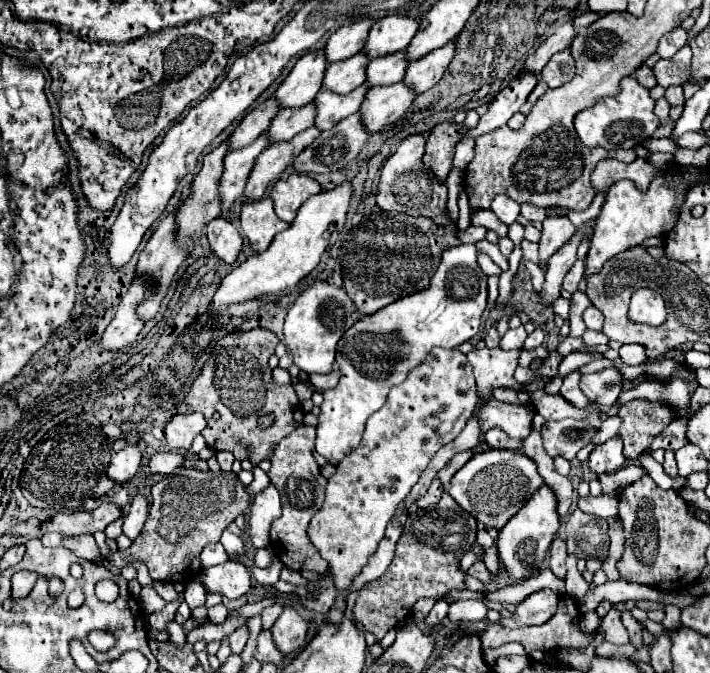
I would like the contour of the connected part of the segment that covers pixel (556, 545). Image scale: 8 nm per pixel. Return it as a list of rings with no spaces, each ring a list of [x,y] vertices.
[[[554,538],[550,546],[550,570],[560,578],[566,576],[566,556],[566,542],[562,538]]]

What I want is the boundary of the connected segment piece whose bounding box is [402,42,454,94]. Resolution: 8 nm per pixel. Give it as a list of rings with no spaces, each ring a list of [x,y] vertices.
[[[448,42],[448,46],[432,50],[432,54],[426,54],[426,58],[420,58],[420,62],[408,64],[402,82],[410,86],[414,94],[422,94],[430,90],[442,78],[452,56],[454,56],[454,42]]]

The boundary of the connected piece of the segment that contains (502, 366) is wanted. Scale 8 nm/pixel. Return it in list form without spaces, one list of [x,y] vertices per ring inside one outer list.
[[[482,348],[472,350],[468,360],[474,368],[474,378],[478,386],[478,406],[476,412],[482,410],[492,398],[492,390],[496,388],[520,388],[514,380],[514,370],[518,366],[518,350],[504,352],[500,348]]]

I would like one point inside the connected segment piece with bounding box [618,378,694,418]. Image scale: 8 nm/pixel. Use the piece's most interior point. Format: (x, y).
(677, 393)

